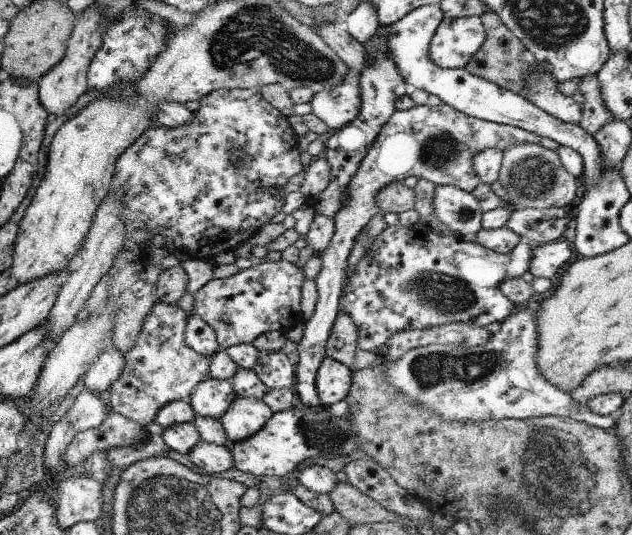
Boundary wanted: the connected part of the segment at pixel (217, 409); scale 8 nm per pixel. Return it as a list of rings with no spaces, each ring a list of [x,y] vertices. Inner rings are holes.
[[[207,377],[194,386],[188,403],[194,414],[200,417],[220,418],[236,397],[229,381]]]

